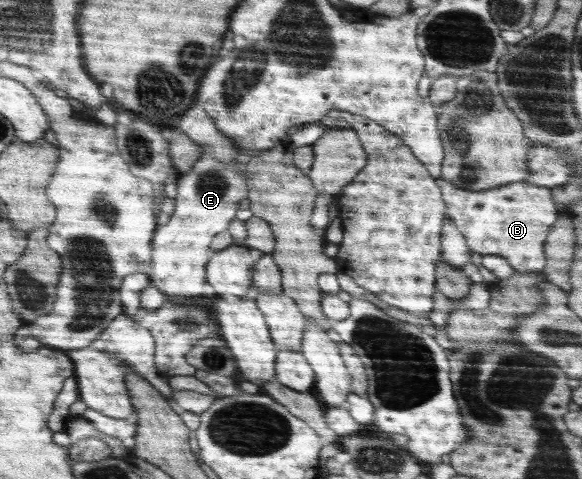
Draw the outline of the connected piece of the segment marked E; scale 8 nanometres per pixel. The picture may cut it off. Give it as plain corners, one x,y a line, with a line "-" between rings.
199,104
191,106
185,114
181,115
178,130
183,131
191,140
199,144
202,155
197,164
193,166
193,170
183,176
179,174
179,178
175,179
178,185
175,212
165,226
159,226
155,230
155,238
151,242
153,248
151,284
166,294
167,300
171,300
171,303
185,304
185,302
205,298
203,284
205,284
205,266
213,254
210,249
211,241
216,234
223,232
229,226
229,222
236,218
237,204
247,198
249,189
244,175
245,165
240,164
238,148
226,134
218,130
213,119
205,114
205,110

